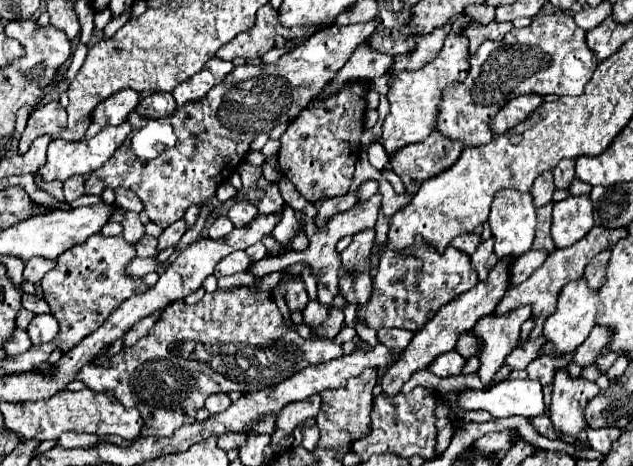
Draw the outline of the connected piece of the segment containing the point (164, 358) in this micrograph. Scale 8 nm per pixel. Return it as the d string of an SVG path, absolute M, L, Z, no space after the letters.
M235 286L205 294L203 300L193 306L185 302L167 306L149 334L143 336L135 346L121 350L105 366L85 366L77 380L85 382L95 392L113 392L113 396L123 406L137 408L145 420L145 436L171 436L177 428L195 422L197 410L203 408L211 394L233 390L247 394L275 386L307 366L341 358L343 350L339 343L351 341L356 335L353 328L344 326L335 340L301 338L283 322L271 292L255 292L249 286Z

